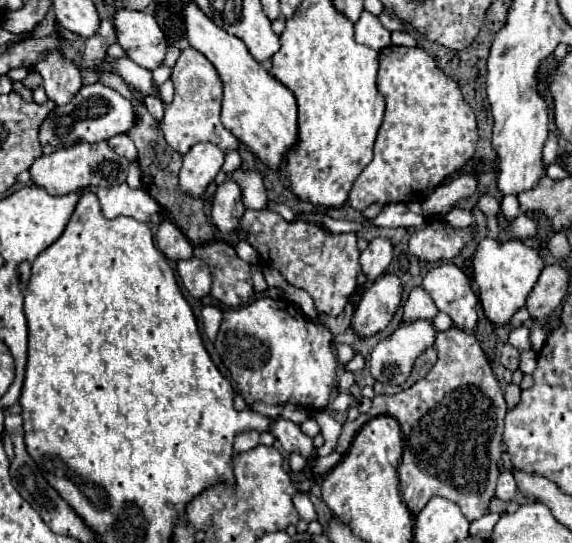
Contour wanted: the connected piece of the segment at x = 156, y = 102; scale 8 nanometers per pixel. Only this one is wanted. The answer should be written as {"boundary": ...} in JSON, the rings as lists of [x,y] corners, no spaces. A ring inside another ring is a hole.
{"boundary":[[[146,95],[144,97],[144,105],[150,111],[150,115],[160,123],[162,117],[164,117],[164,103],[158,97],[154,97],[154,95]]]}

